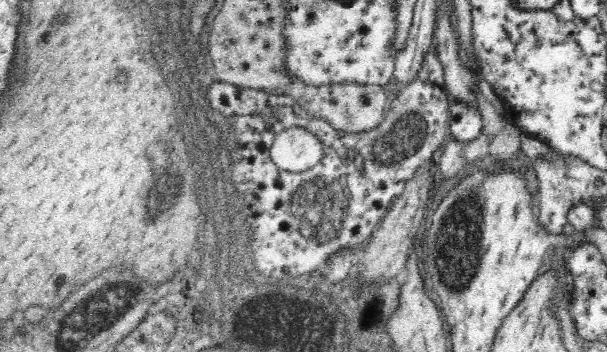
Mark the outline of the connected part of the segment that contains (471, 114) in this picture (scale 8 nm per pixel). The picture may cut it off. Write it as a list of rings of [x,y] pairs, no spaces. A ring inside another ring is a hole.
[[[454,99],[450,102],[449,131],[452,137],[467,142],[475,139],[483,125],[483,115],[473,101]]]

